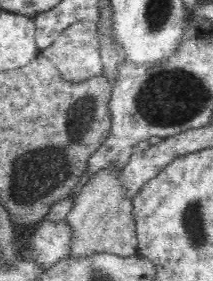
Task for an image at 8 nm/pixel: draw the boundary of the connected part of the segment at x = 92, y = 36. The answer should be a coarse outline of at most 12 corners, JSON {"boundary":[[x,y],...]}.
{"boundary":[[77,21],[40,50],[65,80],[102,75],[98,24]]}

